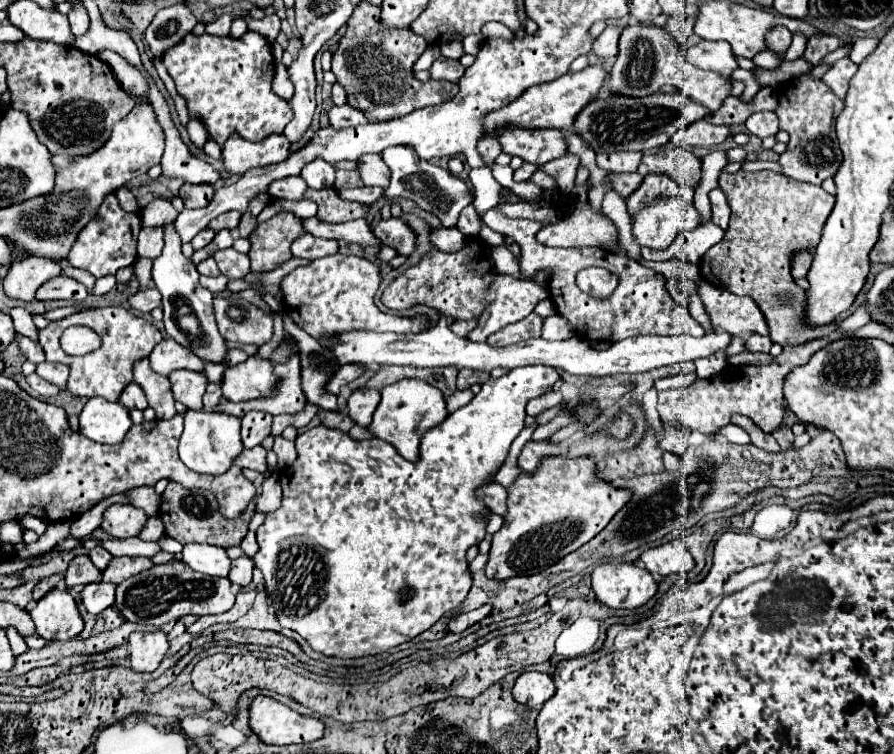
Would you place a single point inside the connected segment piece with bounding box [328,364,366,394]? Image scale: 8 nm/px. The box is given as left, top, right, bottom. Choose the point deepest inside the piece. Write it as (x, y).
(348, 372)

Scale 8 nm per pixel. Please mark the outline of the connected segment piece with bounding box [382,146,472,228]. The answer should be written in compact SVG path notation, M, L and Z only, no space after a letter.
M390 146L382 152L382 158L392 172L392 180L390 186L384 190L384 198L410 198L420 208L434 212L440 218L440 222L448 228L456 224L460 210L472 202L470 190L460 178L452 176L448 170L430 164L428 160L422 160L412 146Z

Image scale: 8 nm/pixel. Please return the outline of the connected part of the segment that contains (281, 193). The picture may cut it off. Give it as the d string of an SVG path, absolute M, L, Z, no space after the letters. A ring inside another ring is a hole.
M288 176L288 178L280 178L274 180L268 186L268 192L272 198L284 198L284 200L302 200L304 190L306 190L306 182L300 176Z

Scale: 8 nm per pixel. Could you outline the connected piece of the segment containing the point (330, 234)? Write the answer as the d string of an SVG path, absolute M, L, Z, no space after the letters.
M308 218L304 220L304 230L312 236L318 238L328 238L328 240L344 240L348 244L358 244L358 246L374 246L382 248L384 242L380 242L372 230L368 228L366 222L344 222L344 224L326 224L318 222L318 218Z

